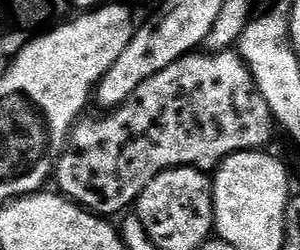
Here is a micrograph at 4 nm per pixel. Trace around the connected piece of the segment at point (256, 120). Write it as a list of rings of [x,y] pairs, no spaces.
[[[235,49],[187,54],[170,68],[162,68],[158,76],[150,76],[120,109],[105,113],[104,119],[88,117],[81,117],[72,128],[70,141],[56,162],[54,186],[56,182],[55,189],[64,197],[101,216],[123,215],[141,192],[168,170],[193,166],[212,172],[232,154],[271,147],[272,133],[278,130],[252,73]]]

